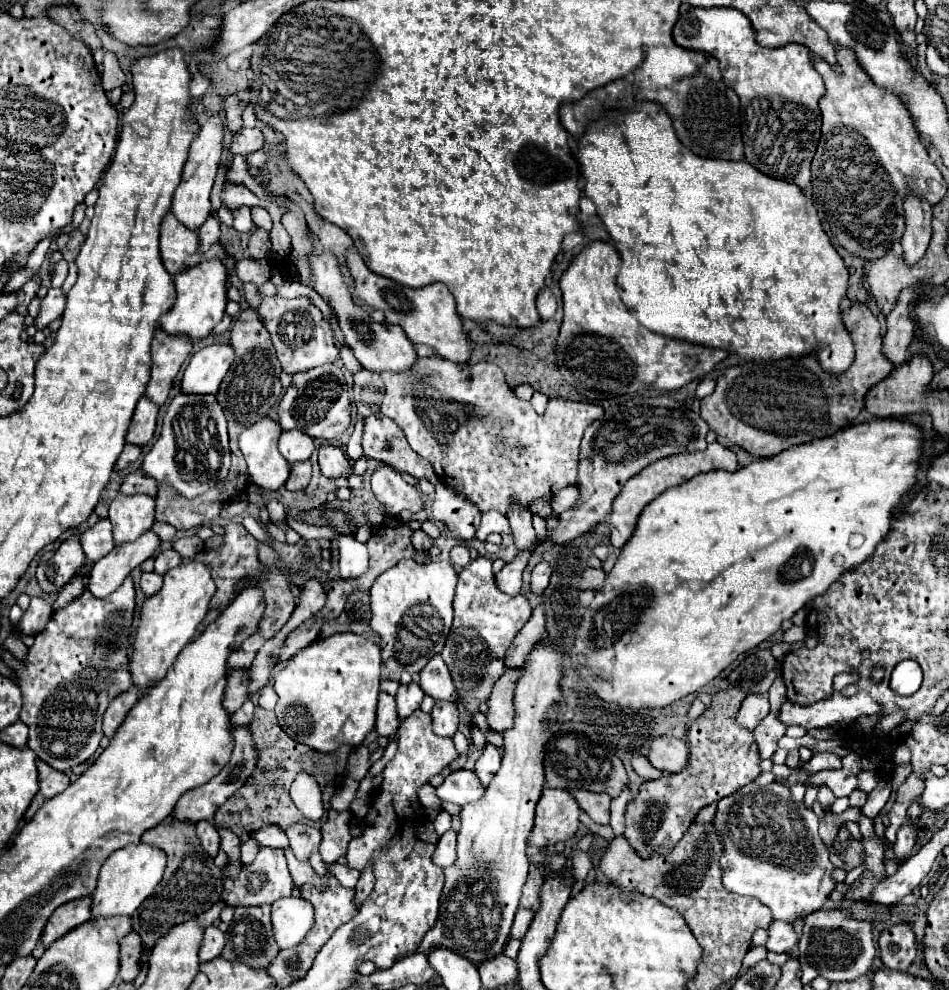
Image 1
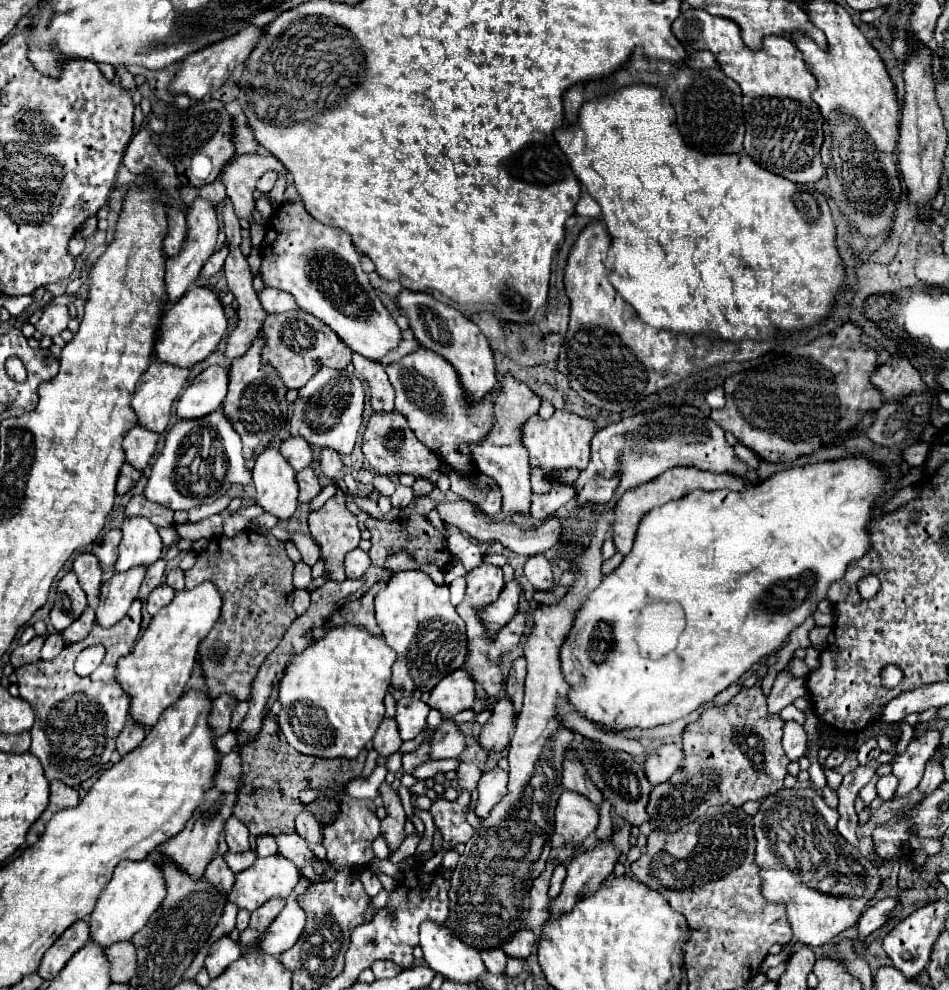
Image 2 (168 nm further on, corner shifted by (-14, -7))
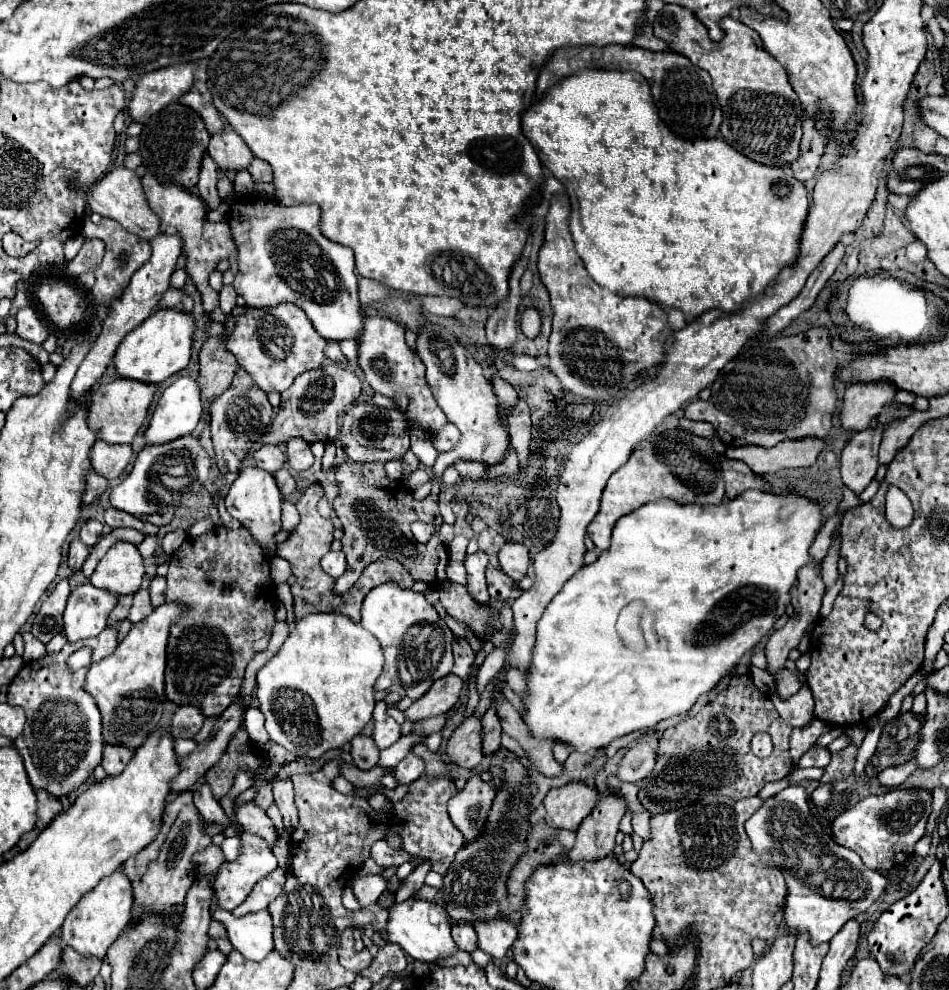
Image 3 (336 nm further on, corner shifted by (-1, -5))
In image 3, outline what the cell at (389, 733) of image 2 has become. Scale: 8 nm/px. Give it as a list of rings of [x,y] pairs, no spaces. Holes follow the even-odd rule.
[[[362,734],[354,736],[350,754],[352,754],[352,760],[354,760],[352,764],[358,766],[360,770],[372,770],[374,766],[378,766],[378,760],[380,760],[380,752],[374,746],[374,740],[366,738]]]

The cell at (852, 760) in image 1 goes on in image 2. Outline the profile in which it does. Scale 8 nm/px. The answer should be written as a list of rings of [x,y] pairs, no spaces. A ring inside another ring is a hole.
[[[893,774],[877,780],[877,796],[879,796],[881,800],[891,800],[895,788],[897,788],[897,778],[895,778]]]

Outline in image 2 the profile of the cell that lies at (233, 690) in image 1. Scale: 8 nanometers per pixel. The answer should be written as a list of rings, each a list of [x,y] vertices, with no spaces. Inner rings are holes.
[[[223,694],[215,698],[211,706],[211,716],[209,716],[209,724],[213,726],[215,736],[223,736],[231,730],[231,712],[235,706],[237,706],[237,700],[231,694]]]

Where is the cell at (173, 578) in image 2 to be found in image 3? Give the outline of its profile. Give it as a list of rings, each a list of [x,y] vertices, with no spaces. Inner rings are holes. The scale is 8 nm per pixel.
[[[156,576],[150,584],[150,600],[152,600],[152,608],[158,608],[164,604],[164,596],[166,596],[166,580],[162,576]]]

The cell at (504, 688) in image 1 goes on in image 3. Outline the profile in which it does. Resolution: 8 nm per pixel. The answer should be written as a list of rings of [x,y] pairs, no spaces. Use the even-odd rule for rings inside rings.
[[[474,716],[466,718],[446,742],[446,754],[450,756],[448,762],[468,770],[476,768],[484,756],[480,748],[480,732],[482,732],[480,720]]]

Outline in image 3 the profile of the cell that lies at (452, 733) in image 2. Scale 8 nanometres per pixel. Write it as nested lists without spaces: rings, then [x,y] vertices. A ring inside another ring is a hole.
[[[408,754],[396,768],[394,768],[394,778],[398,784],[412,784],[424,774],[424,760],[418,758],[416,754]]]

